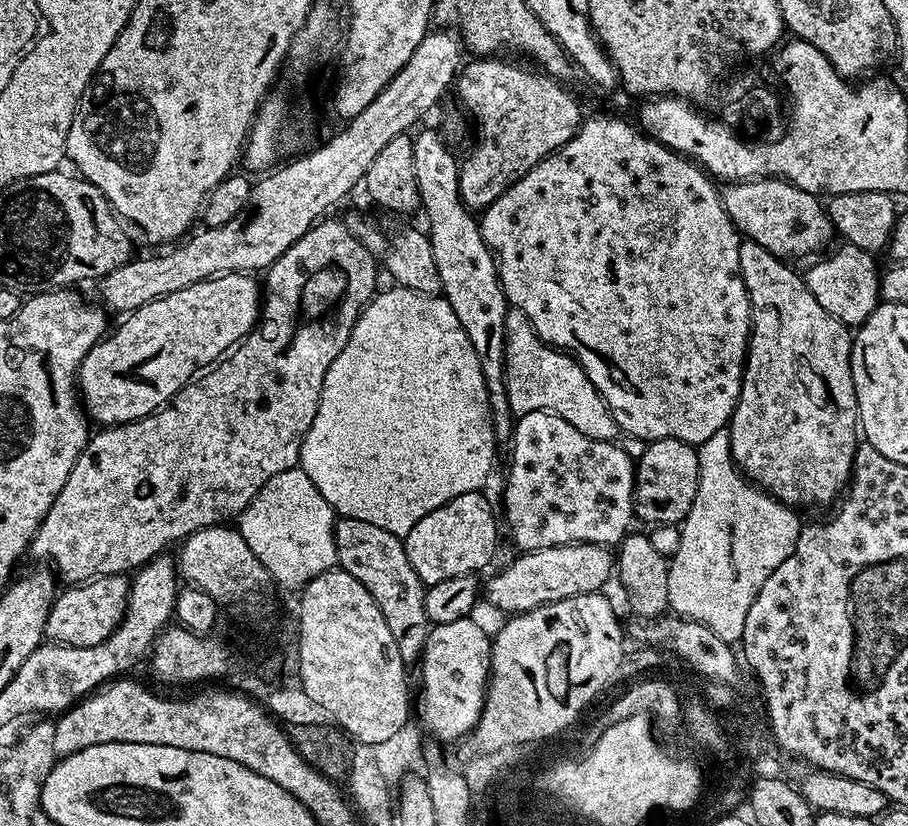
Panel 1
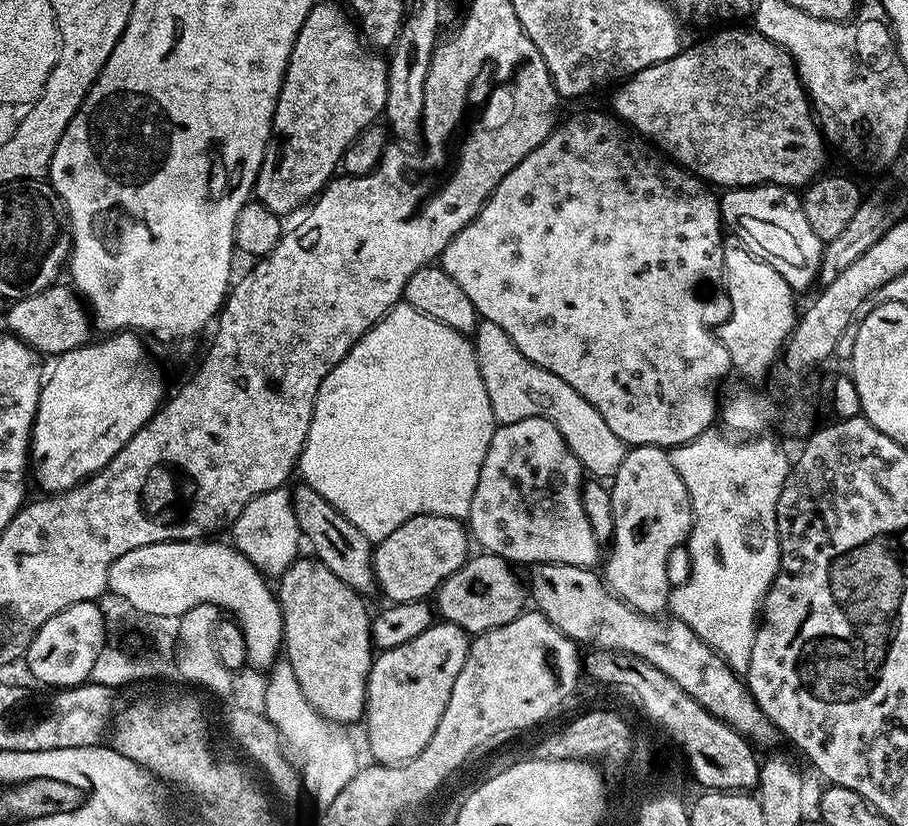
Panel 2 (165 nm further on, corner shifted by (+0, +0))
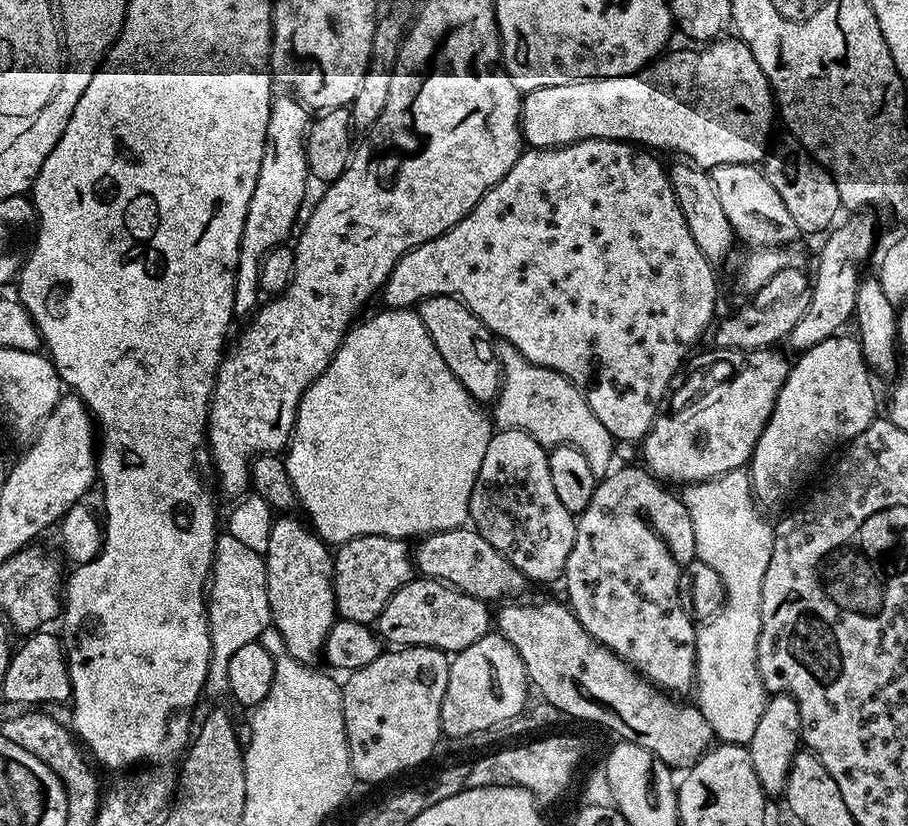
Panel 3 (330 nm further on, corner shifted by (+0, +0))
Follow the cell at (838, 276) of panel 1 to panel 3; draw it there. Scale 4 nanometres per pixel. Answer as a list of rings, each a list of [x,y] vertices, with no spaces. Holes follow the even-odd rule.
[[[723,164],[710,169],[714,186],[718,190],[718,199],[730,226],[741,241],[752,244],[753,249],[783,248],[795,245],[801,235],[794,218],[782,206],[782,198],[774,191],[774,186],[755,164]]]

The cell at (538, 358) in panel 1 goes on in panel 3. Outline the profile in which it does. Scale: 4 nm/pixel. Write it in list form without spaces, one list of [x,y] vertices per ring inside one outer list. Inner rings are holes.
[[[497,339],[495,346],[500,363],[500,392],[490,408],[495,427],[522,430],[549,450],[560,444],[574,446],[582,450],[586,463],[598,478],[613,471],[612,455],[618,448],[617,441],[612,439],[610,430],[598,422],[583,394],[562,374],[530,362],[518,346],[510,346],[510,342],[502,339]]]

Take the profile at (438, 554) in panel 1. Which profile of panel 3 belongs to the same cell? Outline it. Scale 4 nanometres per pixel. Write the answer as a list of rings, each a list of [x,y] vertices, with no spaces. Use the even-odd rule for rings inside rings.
[[[359,536],[335,549],[332,585],[339,619],[375,625],[386,602],[414,578],[414,556],[408,544],[407,539],[394,536]]]

